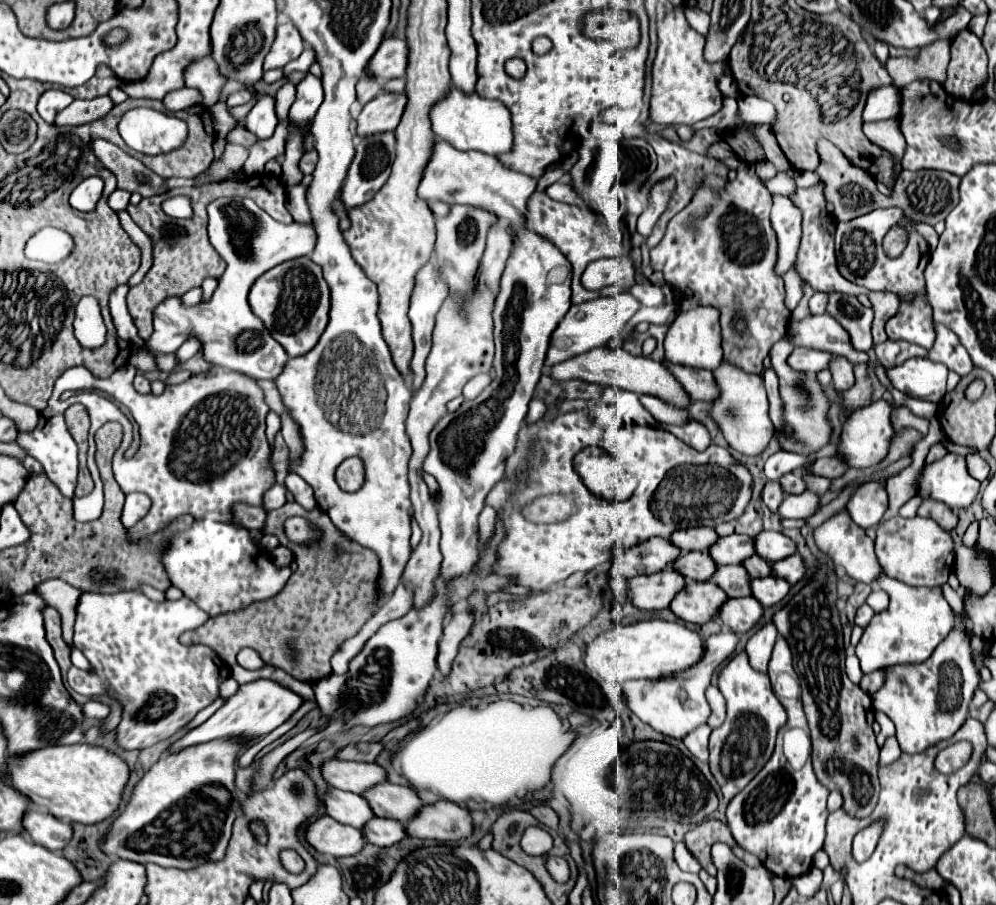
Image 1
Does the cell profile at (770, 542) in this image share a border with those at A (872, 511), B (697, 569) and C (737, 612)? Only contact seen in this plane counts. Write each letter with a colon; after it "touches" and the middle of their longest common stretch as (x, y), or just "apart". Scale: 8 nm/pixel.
A: apart
B: apart
C: apart

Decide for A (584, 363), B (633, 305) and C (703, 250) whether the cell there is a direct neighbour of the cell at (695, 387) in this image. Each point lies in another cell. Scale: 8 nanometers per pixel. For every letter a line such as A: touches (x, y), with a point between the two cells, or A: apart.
A: touches (675, 379)
B: apart
C: apart

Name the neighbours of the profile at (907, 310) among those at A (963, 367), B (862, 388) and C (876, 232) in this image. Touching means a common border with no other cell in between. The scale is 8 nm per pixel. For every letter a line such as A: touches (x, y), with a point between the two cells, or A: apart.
A: touches (934, 337)
B: apart
C: touches (912, 299)

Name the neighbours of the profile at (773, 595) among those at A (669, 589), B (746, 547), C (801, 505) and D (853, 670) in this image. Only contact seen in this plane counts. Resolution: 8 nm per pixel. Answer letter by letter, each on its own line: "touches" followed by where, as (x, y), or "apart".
A: apart
B: apart
C: apart
D: apart

